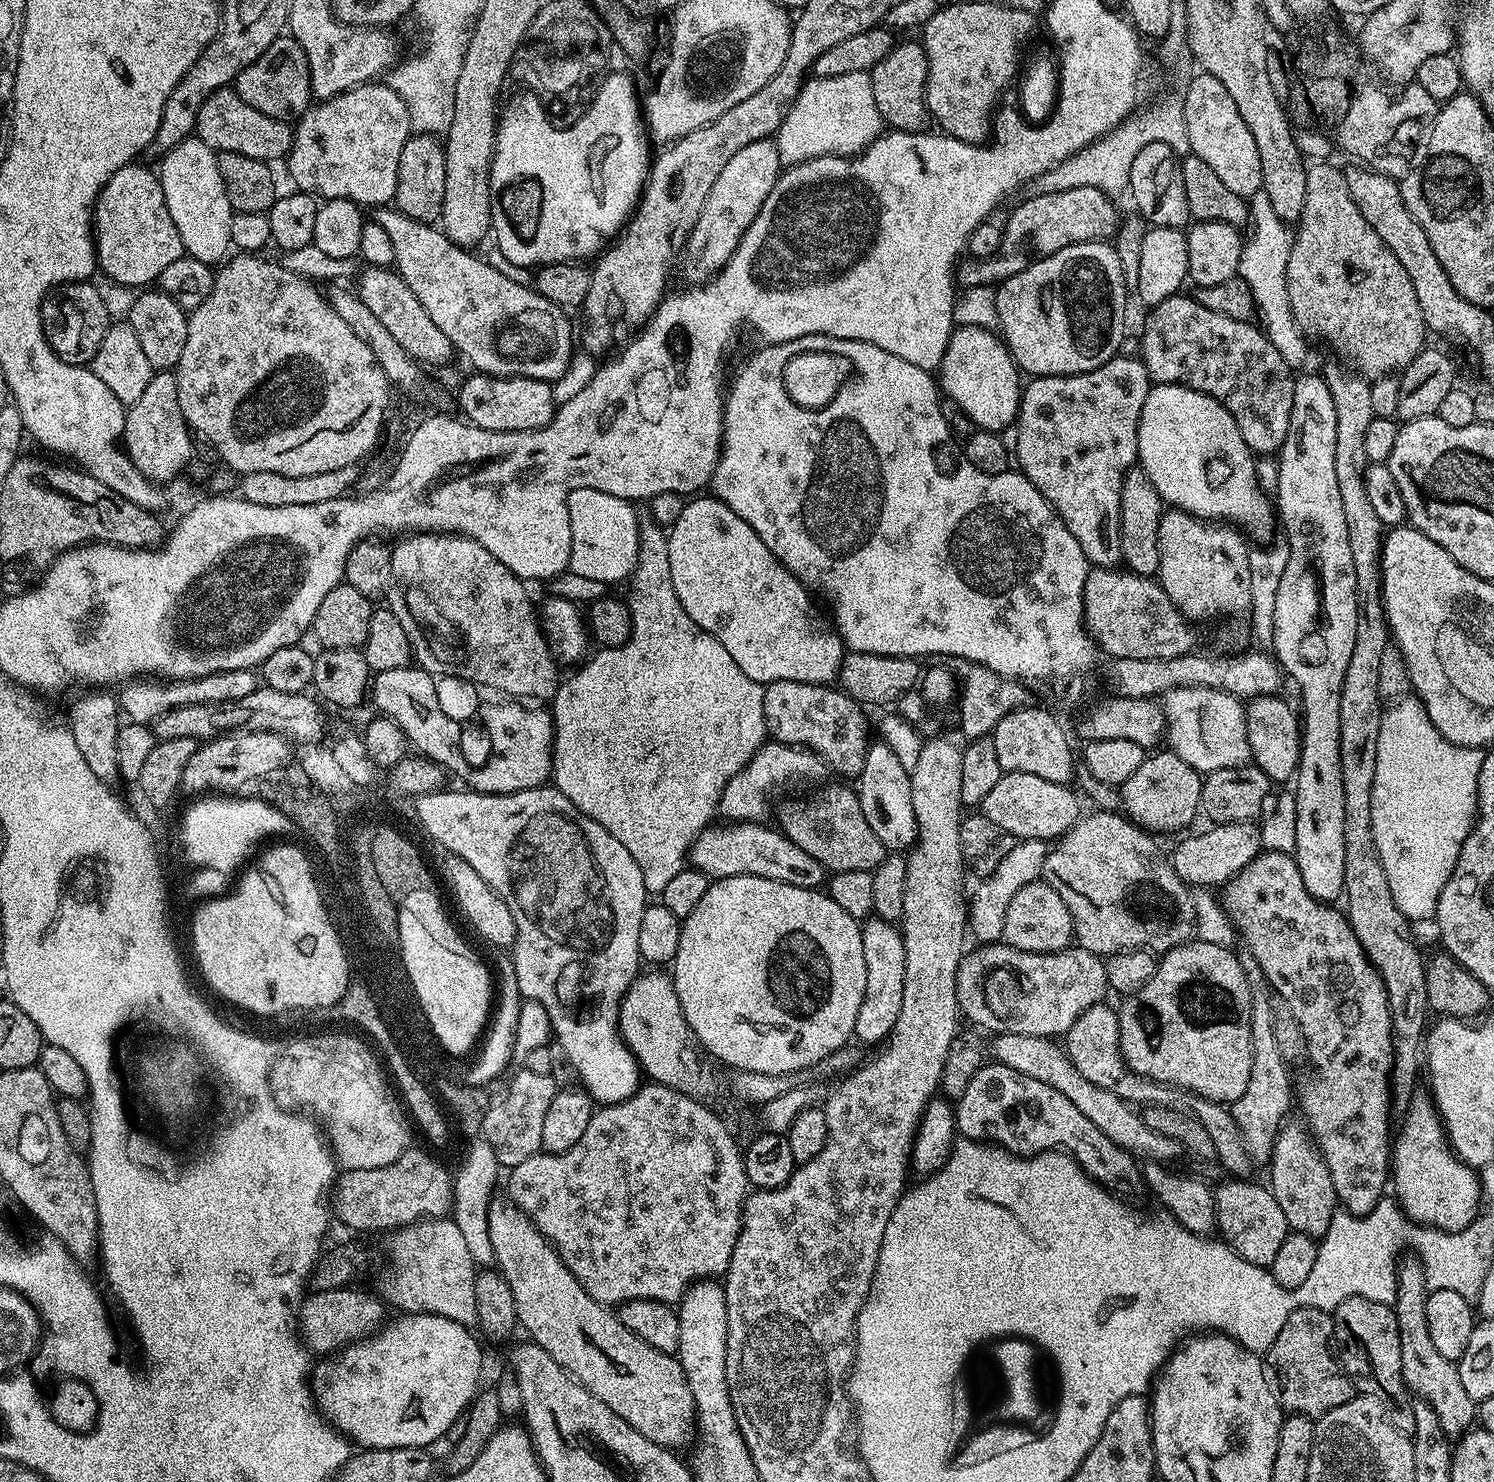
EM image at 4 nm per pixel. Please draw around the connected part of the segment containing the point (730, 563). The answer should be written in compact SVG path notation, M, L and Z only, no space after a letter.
M713 496L702 497L695 497L691 499L694 501L687 501L683 505L681 514L672 523L668 532L671 582L680 599L680 605L686 610L686 614L703 632L718 638L718 642L722 642L722 646L726 646L726 654L730 654L730 658L734 658L734 662L738 662L742 674L758 681L762 686L767 686L774 680L805 680L811 684L828 684L835 681L840 670L840 663L846 655L846 645L841 640L840 633L836 631L835 627L829 621L827 624L816 613L816 608L812 605L811 598L808 597L810 595L809 589L800 583L800 579L786 565L776 559L775 554L766 546L766 542L762 542L762 538L758 538L755 530L740 518L730 506L723 504L721 500Z

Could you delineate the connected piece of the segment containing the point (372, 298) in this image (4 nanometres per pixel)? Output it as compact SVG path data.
M368 266L363 270L365 272L361 274L360 281L354 284L356 295L362 298L362 302L366 302L366 306L378 318L378 322L382 322L382 326L390 330L394 342L398 342L398 346L402 346L402 350L406 350L408 356L424 366L444 364L454 356L450 338L446 338L446 334L442 334L442 330L434 326L430 314L426 314L426 306L422 306L422 302L414 298L414 290L406 286L399 272L391 267Z

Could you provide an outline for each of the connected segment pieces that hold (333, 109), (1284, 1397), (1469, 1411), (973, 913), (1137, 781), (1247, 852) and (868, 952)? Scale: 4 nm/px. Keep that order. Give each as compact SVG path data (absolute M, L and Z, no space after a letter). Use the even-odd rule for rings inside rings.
M384 82L360 84L334 98L313 103L294 128L292 148L286 155L290 175L299 191L324 200L352 200L361 206L384 206L396 195L398 158L409 138L407 108L402 98Z
M1301 1307L1288 1315L1288 1321L1278 1330L1278 1338L1263 1357L1264 1377L1276 1393L1281 1409L1297 1416L1319 1418L1345 1404L1354 1395L1354 1384L1332 1357L1328 1343L1334 1336L1334 1320L1327 1311Z
M1420 1312L1412 1314L1412 1322L1402 1318L1410 1318L1410 1314L1396 1316L1402 1346L1404 1383L1411 1393L1428 1400L1445 1434L1449 1438L1459 1438L1473 1427L1477 1419L1477 1401L1472 1400L1470 1394L1466 1394L1466 1386L1462 1386L1459 1367L1453 1361L1442 1358L1442 1354L1438 1354L1438 1349L1434 1347L1434 1341L1430 1338L1430 1330L1426 1330L1426 1320L1422 1320L1422 1314Z
M1022 840L1013 846L1010 854L1002 858L1002 862L993 870L990 876L983 877L972 896L972 904L967 909L966 916L970 921L970 932L980 940L999 941L1004 935L1006 922L1006 906L1010 906L1014 894L1022 890L1022 886L1037 883L1044 870L1044 859L1048 857L1049 845L1043 840Z
M1169 750L1145 755L1142 766L1134 770L1124 784L1119 785L1120 808L1132 823L1156 832L1174 832L1184 828L1201 811L1201 773L1187 765Z
M1251 820L1230 821L1229 824L1216 824L1209 828L1209 832L1186 837L1173 852L1170 852L1172 869L1176 871L1178 878L1189 886L1223 886L1262 850L1259 823Z
M868 918L860 929L862 954L866 958L866 994L858 1006L858 1022L854 1033L861 1045L887 1041L891 1037L898 1014L902 1014L902 986L906 982L906 950L901 929L895 923Z

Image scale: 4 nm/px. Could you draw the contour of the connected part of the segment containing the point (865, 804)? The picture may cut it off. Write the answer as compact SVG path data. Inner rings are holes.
M872 742L868 745L866 762L858 777L858 795L862 814L866 822L870 822L870 830L878 834L889 853L903 853L916 843L918 829L914 818L914 806L910 802L910 782L912 777L909 769L898 762L898 754L888 744Z

